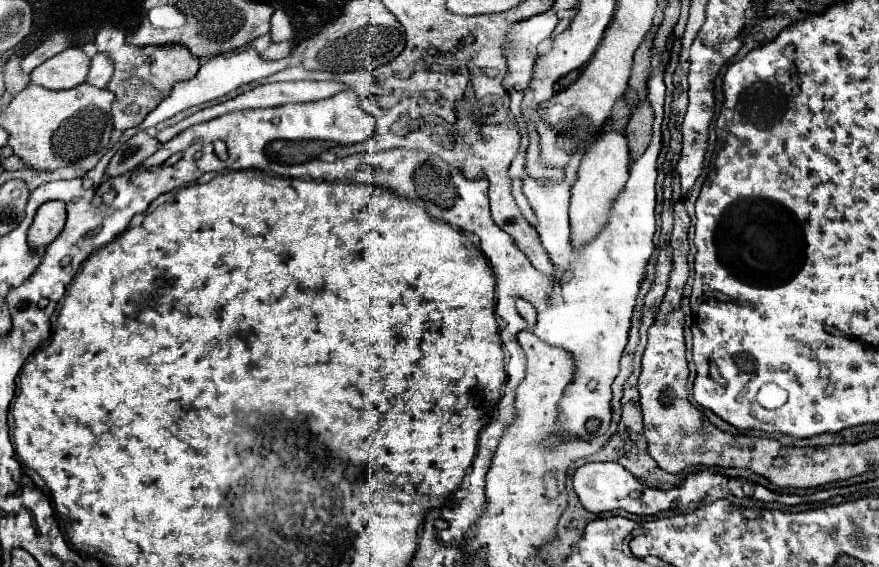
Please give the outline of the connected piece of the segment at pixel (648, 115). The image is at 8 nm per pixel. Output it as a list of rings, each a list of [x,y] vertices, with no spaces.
[[[646,99],[640,101],[640,105],[632,111],[632,117],[626,125],[626,137],[630,145],[632,161],[644,153],[652,139],[652,123],[654,123],[654,111]]]

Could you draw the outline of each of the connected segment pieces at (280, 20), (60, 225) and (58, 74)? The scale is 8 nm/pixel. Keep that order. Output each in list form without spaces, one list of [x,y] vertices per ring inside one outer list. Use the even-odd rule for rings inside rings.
[[[280,9],[272,15],[270,37],[272,37],[274,43],[280,43],[280,41],[288,41],[288,39],[292,39],[292,25],[290,25],[290,19],[288,19],[288,15],[284,15]]]
[[[48,201],[44,203],[28,229],[28,247],[40,253],[44,251],[64,229],[66,223],[66,205],[62,201]]]
[[[68,47],[38,65],[30,73],[30,81],[52,91],[70,89],[86,81],[88,65],[90,59],[82,53],[80,47]]]

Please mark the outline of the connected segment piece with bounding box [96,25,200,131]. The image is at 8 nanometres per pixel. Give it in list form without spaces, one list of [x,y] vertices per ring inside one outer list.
[[[104,25],[96,37],[96,47],[114,61],[114,75],[108,83],[108,91],[116,95],[112,103],[114,127],[126,131],[144,121],[144,117],[158,107],[158,103],[168,95],[174,83],[190,79],[200,69],[200,57],[192,57],[184,45],[160,45],[160,47],[136,47],[122,39],[122,29]]]

